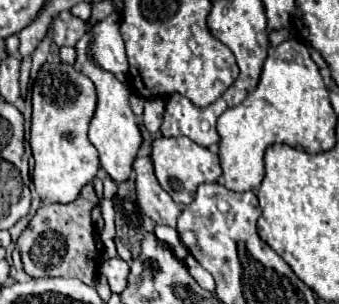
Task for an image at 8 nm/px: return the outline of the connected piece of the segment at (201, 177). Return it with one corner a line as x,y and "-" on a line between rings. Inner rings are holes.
177,136
177,138
157,138
153,142
153,152
151,152
151,160
155,166
155,174
157,180
161,184
161,188
177,202
177,204
189,204
195,196
195,190
199,184
209,184
209,182
217,182
221,178
221,166
219,166
219,156
215,152
211,152
209,148
203,148
199,144
195,144
193,140
185,138
185,136

